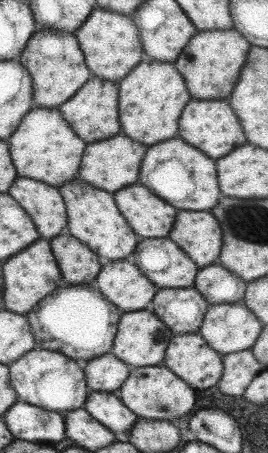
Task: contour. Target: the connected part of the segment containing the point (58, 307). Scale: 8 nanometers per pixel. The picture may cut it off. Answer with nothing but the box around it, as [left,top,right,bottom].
[25,285,122,362]

